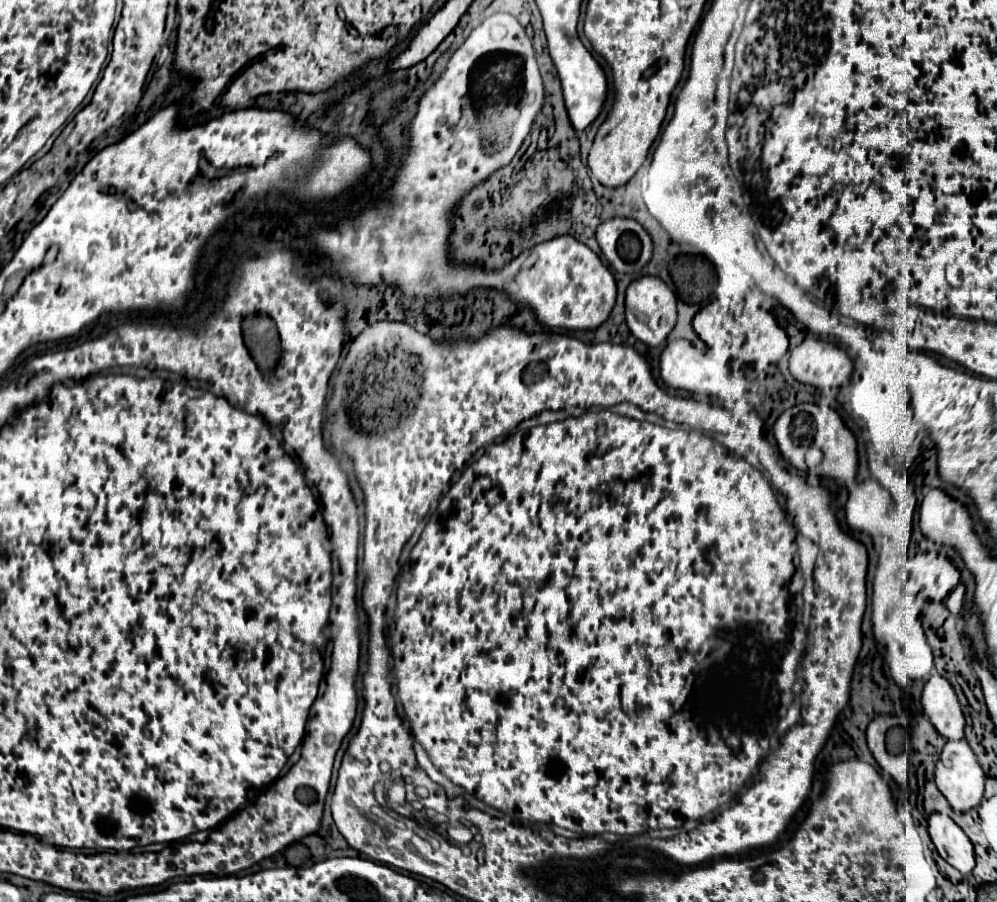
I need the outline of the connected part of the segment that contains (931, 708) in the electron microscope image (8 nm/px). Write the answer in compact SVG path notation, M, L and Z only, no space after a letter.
M937 672L931 674L931 678L925 682L921 702L927 718L937 728L939 734L953 740L963 738L965 716L957 700L957 694L947 678L943 678Z

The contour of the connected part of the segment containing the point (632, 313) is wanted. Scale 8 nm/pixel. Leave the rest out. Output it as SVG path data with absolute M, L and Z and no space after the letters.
M641 276L627 286L625 294L625 320L631 334L647 346L659 346L667 340L677 318L677 296L657 276Z

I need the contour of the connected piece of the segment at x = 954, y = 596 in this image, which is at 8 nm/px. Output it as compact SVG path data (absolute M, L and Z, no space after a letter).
M959 582L955 586L955 590L951 590L951 594L945 600L945 606L949 608L951 614L955 614L957 618L965 616L965 606L963 606L963 598L965 598L965 584Z

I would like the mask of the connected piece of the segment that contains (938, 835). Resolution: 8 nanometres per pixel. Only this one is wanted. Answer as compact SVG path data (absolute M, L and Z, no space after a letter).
M933 812L929 816L929 836L937 852L951 866L955 866L963 874L971 874L971 870L975 868L973 842L947 814Z

